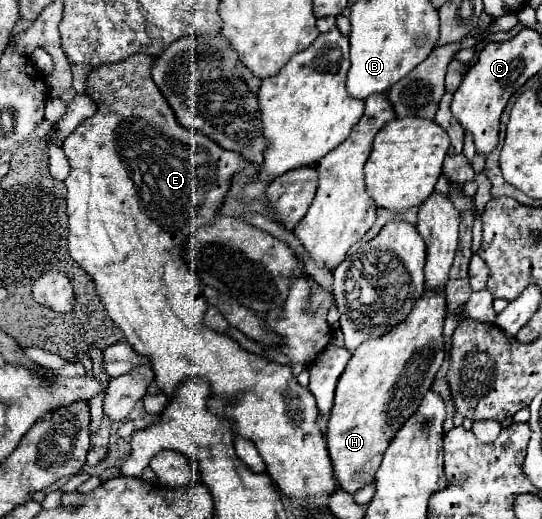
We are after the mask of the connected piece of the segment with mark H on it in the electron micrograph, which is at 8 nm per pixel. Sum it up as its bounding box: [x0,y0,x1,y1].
[326,292,444,494]

